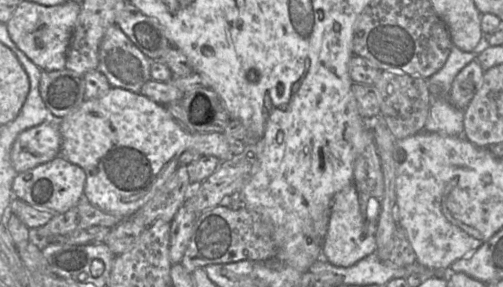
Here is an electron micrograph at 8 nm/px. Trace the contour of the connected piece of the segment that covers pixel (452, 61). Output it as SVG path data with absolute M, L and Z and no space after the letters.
M453 45L444 66L427 80L430 112L424 131L463 136L464 110L451 105L450 90L456 75L477 56L478 51L464 52Z

